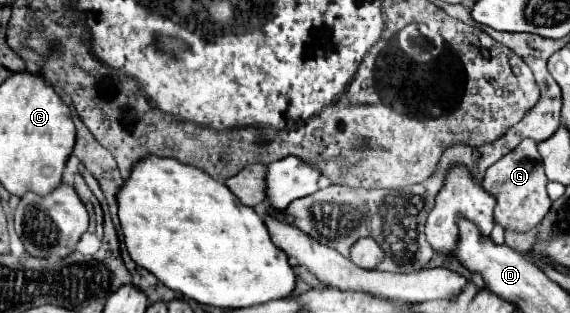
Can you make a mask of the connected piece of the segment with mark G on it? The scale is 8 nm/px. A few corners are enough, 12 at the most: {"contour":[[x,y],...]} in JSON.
{"contour":[[532,139],[494,163],[482,189],[494,223],[534,229],[552,203]]}

